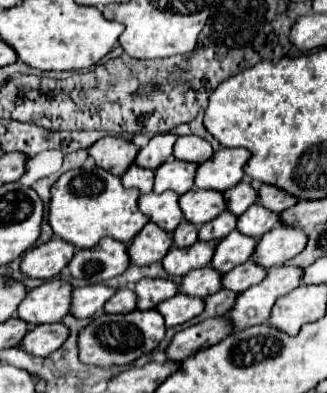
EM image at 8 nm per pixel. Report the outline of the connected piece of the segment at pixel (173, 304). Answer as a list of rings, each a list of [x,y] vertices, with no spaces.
[[[179,293],[179,295],[159,303],[157,309],[159,309],[159,313],[163,313],[167,327],[177,327],[177,325],[183,325],[183,323],[191,321],[193,317],[201,315],[205,309],[205,301],[199,297]]]

